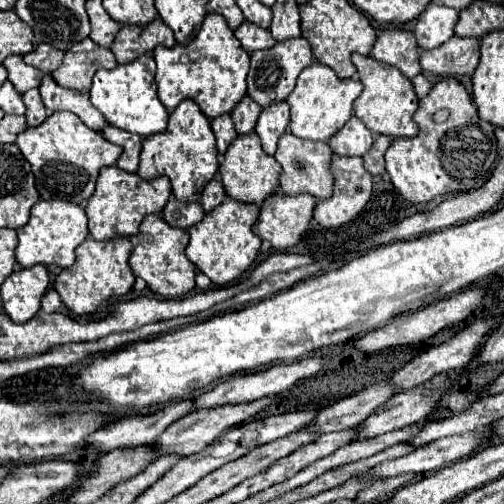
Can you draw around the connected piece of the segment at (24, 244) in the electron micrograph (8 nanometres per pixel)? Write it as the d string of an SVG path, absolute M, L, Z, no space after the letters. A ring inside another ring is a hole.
M61 199L55 201L37 201L31 209L31 219L25 227L17 229L19 245L17 245L17 261L21 267L35 267L35 265L57 265L67 269L75 263L75 249L87 239L87 215L85 211Z

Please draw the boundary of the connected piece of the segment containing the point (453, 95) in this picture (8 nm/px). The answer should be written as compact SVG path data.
M455 79L439 81L431 89L431 93L419 101L419 109L413 119L421 127L419 135L415 139L395 139L385 155L385 169L391 177L391 183L405 201L413 205L429 203L437 195L479 189L489 179L497 161L497 139L493 137L493 127L479 119L477 107L473 105L469 93L459 81Z

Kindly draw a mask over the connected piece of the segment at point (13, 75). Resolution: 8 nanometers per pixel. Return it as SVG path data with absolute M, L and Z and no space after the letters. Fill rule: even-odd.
M17 55L7 57L3 65L5 65L5 69L9 71L9 81L15 85L15 89L17 89L19 93L25 93L25 91L41 85L43 73L41 73L39 69L23 63L21 57L17 57Z

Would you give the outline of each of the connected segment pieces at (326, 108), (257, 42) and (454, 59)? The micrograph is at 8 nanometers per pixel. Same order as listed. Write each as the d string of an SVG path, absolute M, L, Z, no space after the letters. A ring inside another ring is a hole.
M315 61L299 75L295 89L287 97L291 107L289 131L301 139L329 141L353 117L353 101L359 97L359 93L361 83L357 79L339 79L331 67Z
M243 23L235 29L235 37L239 39L241 47L247 53L259 51L259 49L271 49L275 45L275 39L271 39L269 31L263 31L261 27L251 27L251 23Z
M453 35L443 47L421 53L421 67L433 75L467 75L471 77L479 63L479 41L459 39Z

